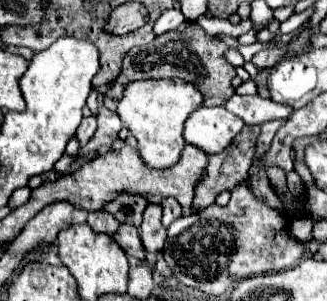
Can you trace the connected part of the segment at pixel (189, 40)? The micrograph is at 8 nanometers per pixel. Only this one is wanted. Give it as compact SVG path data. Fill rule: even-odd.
M186 21L186 25L180 25L178 29L156 37L150 45L136 47L136 49L128 51L128 55L124 57L122 73L118 75L118 79L106 93L104 105L110 111L116 111L116 105L122 99L124 87L136 79L166 79L166 77L178 77L178 79L184 79L184 81L192 83L194 87L198 87L198 91L204 97L204 103L202 103L204 107L224 105L236 93L232 87L236 69L224 59L226 49L228 49L226 43L204 33L200 29L200 25Z

